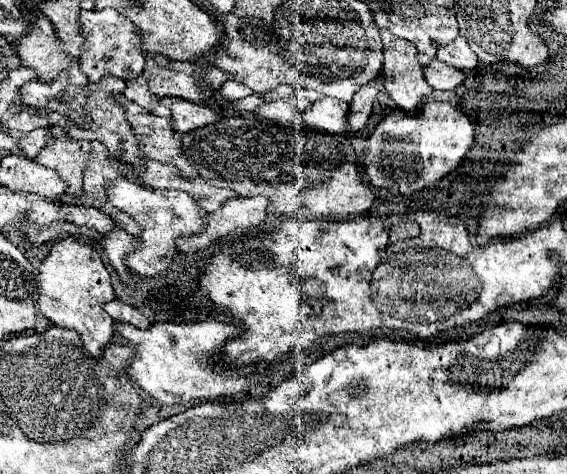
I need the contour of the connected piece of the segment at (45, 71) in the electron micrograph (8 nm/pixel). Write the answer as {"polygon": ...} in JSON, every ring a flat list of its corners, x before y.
{"polygon":[[44,16,28,28,28,36,16,42,16,50,24,66,36,70,42,82,52,82,60,72,68,72,70,84,88,84,88,78,80,70,80,58,74,58,60,48,58,34,54,32,52,22]]}

